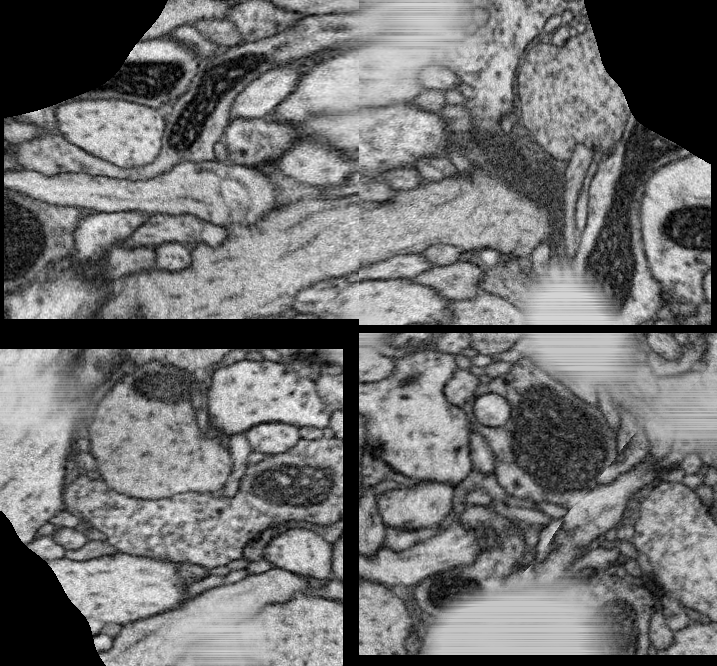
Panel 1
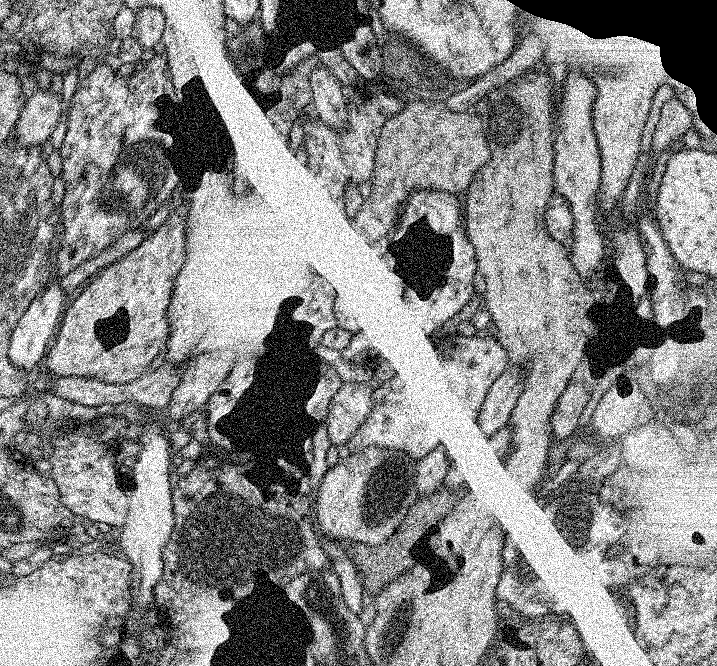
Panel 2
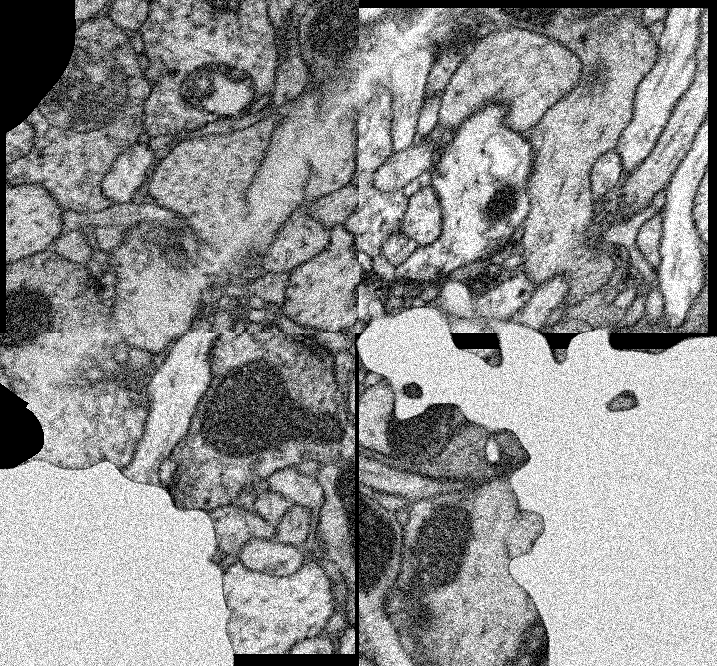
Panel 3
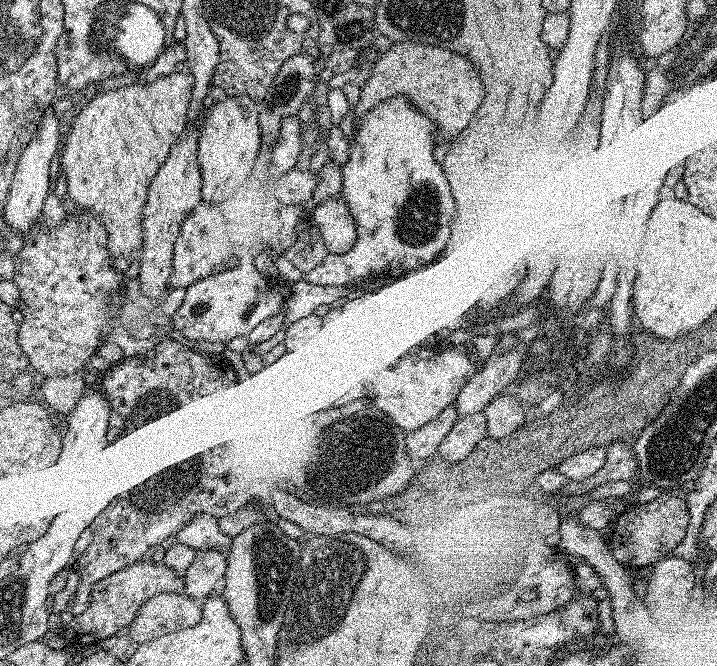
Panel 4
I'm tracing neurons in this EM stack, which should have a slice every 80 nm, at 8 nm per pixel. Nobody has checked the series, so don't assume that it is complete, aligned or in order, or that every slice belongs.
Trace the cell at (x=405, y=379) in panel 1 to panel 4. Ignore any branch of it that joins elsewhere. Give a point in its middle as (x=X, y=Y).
(x=228, y=306)

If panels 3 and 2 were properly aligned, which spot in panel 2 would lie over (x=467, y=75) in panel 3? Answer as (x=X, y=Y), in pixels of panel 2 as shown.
(x=391, y=139)

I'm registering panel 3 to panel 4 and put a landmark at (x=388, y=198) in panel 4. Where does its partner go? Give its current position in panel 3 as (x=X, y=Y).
(x=478, y=176)

